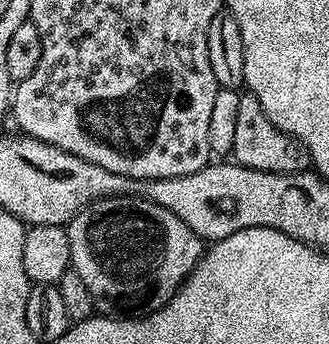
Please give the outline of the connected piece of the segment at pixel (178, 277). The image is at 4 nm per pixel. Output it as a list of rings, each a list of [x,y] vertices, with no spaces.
[[[103,197],[99,201],[90,201],[85,208],[80,209],[75,214],[67,228],[69,230],[69,242],[71,243],[71,268],[77,272],[79,279],[83,279],[87,291],[91,291],[94,306],[105,315],[133,315],[138,311],[162,309],[177,293],[180,285],[189,278],[190,271],[197,266],[203,252],[201,238],[195,235],[195,231],[191,231],[191,227],[187,227],[187,223],[183,223],[183,219],[179,219],[179,215],[171,215],[171,211],[167,211],[150,201],[144,201],[142,197]]]

